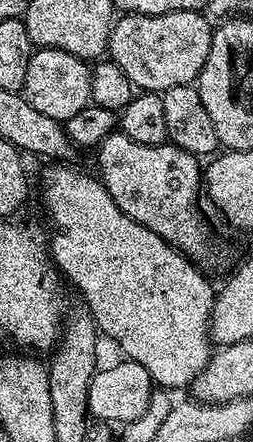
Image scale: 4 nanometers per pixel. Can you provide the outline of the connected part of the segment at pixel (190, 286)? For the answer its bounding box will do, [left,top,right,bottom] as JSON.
[44,165,214,388]

